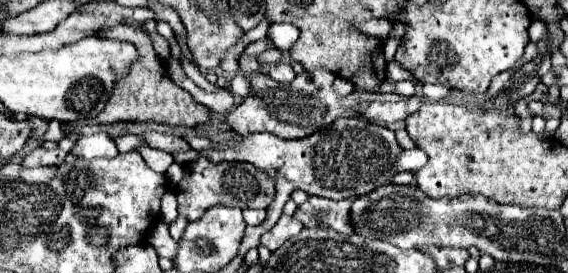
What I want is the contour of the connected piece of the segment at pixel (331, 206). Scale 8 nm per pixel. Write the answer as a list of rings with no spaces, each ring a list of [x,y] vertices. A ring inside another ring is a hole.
[[[309,197],[303,205],[297,207],[295,217],[305,227],[327,227],[341,235],[353,235],[353,227],[349,225],[349,209],[353,199],[333,201],[321,197]]]

